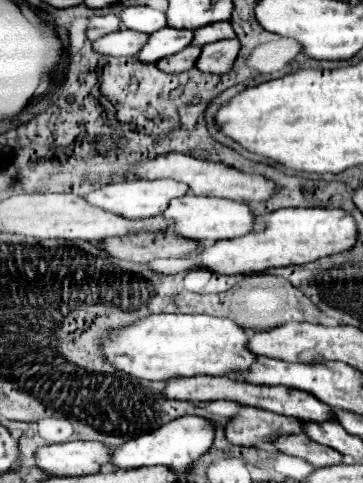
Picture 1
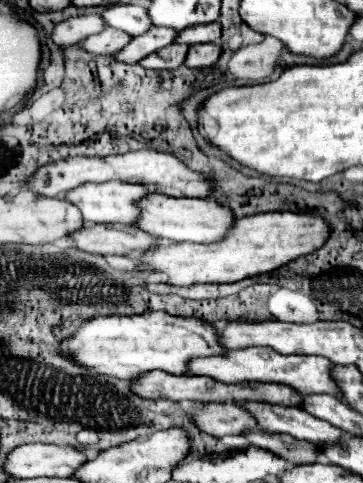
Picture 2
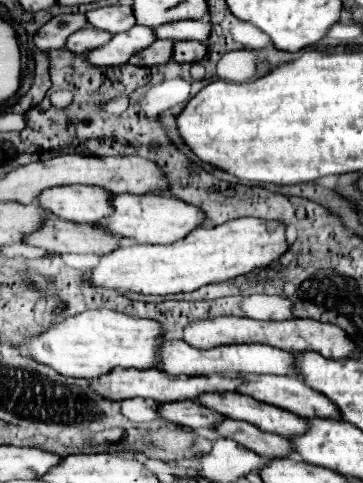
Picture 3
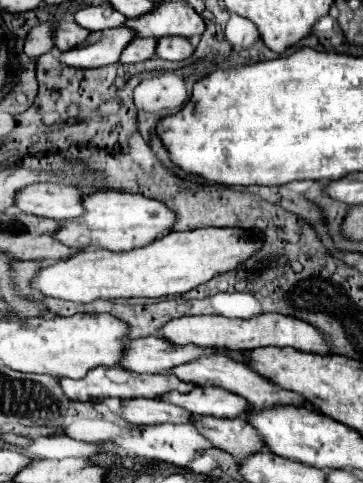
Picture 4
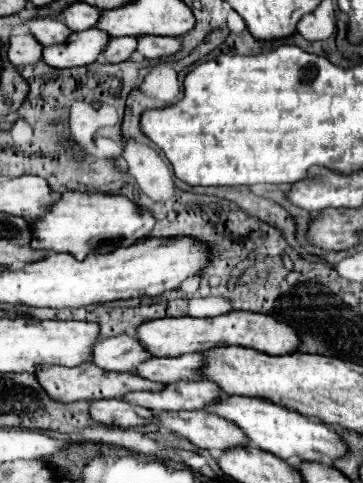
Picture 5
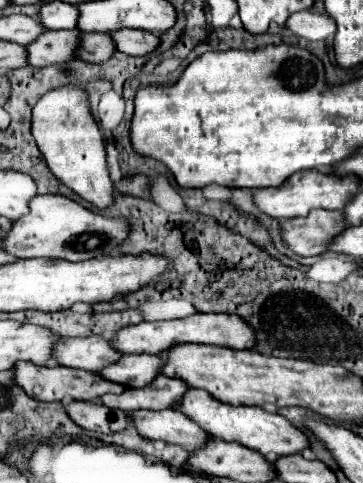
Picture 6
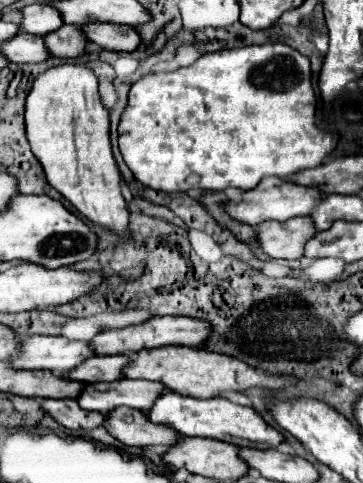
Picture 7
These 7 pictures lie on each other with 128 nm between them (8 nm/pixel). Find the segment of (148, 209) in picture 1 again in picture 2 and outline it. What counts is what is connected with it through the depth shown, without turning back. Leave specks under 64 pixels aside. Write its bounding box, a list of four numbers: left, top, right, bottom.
[66,182,146,222]

